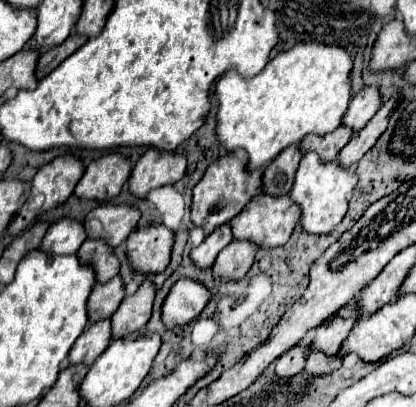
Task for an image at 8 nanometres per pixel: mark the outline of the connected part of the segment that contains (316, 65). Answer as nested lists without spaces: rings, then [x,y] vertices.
[[[298,43],[290,51],[276,55],[268,65],[250,79],[240,77],[234,69],[224,73],[216,83],[214,99],[218,101],[216,113],[216,139],[226,153],[244,149],[248,153],[246,169],[264,169],[280,151],[302,141],[306,135],[326,135],[340,127],[342,115],[350,103],[348,75],[352,69],[352,59],[340,47],[328,47],[320,43]]]

